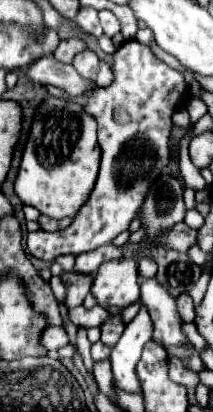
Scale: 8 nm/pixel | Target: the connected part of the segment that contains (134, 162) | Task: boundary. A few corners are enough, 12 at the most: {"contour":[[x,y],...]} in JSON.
{"contour":[[135,39],[115,81],[75,99],[99,123],[97,187],[69,227],[27,235],[53,261],[111,243],[169,163],[183,75]]}

